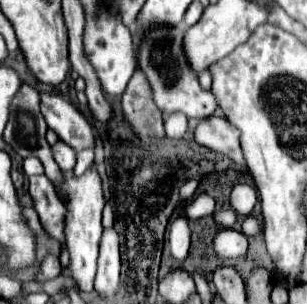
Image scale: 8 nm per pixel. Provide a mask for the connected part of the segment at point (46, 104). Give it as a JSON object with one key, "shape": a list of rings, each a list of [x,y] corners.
{"shape":[[[41,92],[41,114],[45,116],[45,122],[51,130],[57,132],[57,136],[67,142],[71,148],[81,152],[83,148],[95,146],[95,136],[91,124],[83,118],[83,114],[65,98],[53,92]]]}

